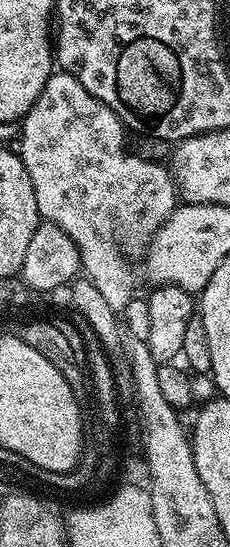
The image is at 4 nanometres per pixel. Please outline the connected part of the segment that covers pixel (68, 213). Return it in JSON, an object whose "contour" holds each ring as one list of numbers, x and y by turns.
{"contour":[[55,71,45,83,41,95,37,95,37,103,33,103,33,107,24,115,21,122,21,132,17,137,17,142,19,141,17,152,23,158,25,171,29,171,29,179,33,179,33,195,37,199,37,211,40,218,48,225,61,227,61,231,65,231,65,235,69,235,69,239,73,239,79,252,79,263,86,280,91,281,93,287,97,287,97,291,101,291,101,296,109,302,109,307,113,307,116,311,122,311,131,301,131,298,136,296,135,284,138,283,139,277,135,274,135,261,142,262,144,260,147,247,155,238,155,232,163,226,165,219,169,219,169,215,177,207,175,178,171,176,170,168,158,161,141,159,133,151,127,150,126,153,123,150,123,144,127,141,126,136,128,137,128,134,125,132,122,119,109,107,105,107,105,103,101,103,101,99,89,95,89,91,85,91,85,87,81,87,81,83,77,79,73,79,73,75]]}

